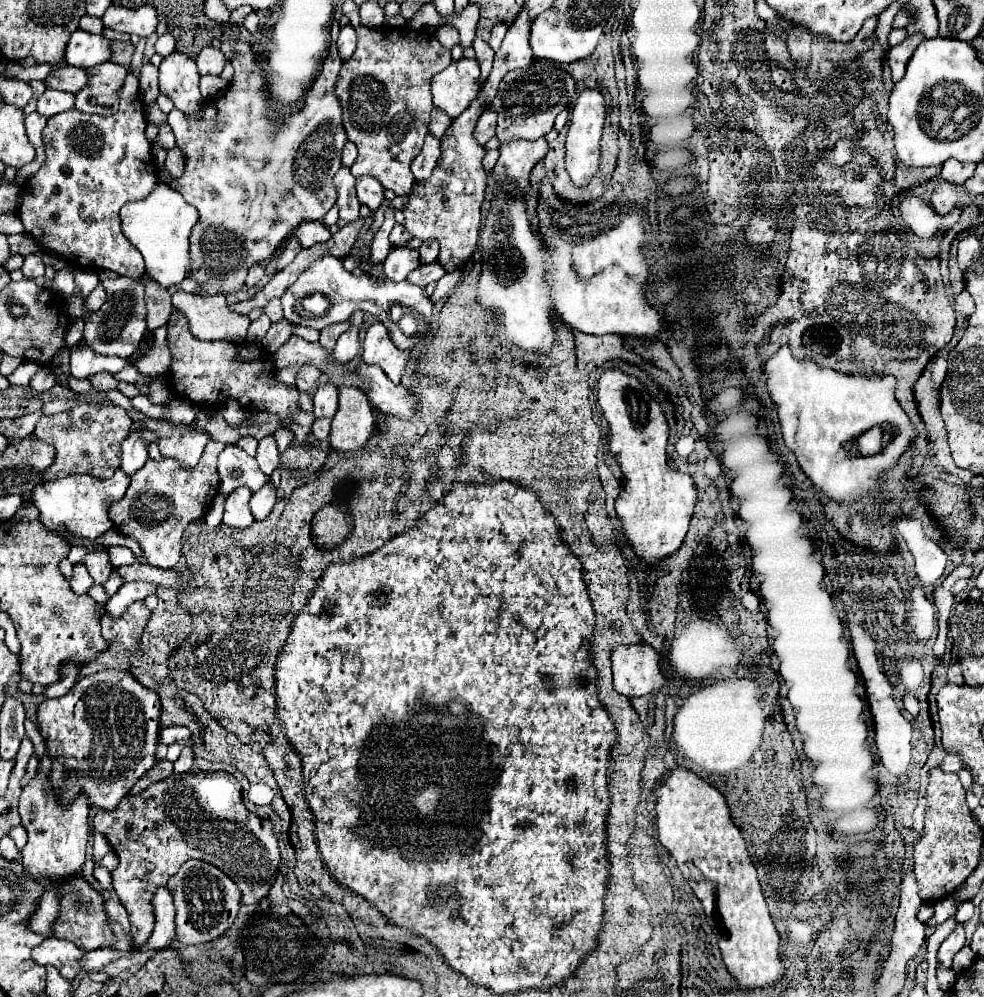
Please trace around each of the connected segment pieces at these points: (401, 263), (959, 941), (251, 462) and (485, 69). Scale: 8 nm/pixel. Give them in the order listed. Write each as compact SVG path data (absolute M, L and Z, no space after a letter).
M396 247L390 251L390 255L384 261L384 273L392 281L404 281L408 273L414 271L418 265L420 265L418 249Z
M958 925L956 931L952 931L952 935L940 945L940 949L938 949L938 965L944 967L944 969L952 969L954 955L964 947L964 943L966 943L964 927Z
M238 445L224 447L218 457L218 475L222 495L230 495L238 487L248 487L256 493L270 481L270 477L260 471L256 459L246 455Z
M476 37L476 41L474 41L474 51L476 51L476 59L478 59L480 67L482 67L482 77L480 77L480 81L484 83L484 81L488 79L488 75L490 75L490 69L492 69L494 51L490 49L490 45L488 45L486 41L482 41L482 39L478 39L478 37Z

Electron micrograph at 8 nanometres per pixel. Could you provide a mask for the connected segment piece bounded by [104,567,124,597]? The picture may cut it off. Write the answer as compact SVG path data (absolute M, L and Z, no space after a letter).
M113 567L112 573L110 574L110 577L105 583L104 587L108 595L112 597L123 583L124 582L122 581L122 578L118 575L116 571L116 567Z

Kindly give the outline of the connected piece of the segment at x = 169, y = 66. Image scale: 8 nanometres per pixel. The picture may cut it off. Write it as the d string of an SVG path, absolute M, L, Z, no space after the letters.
M172 53L160 63L160 93L170 97L184 115L192 115L202 107L198 79L196 63L184 53Z

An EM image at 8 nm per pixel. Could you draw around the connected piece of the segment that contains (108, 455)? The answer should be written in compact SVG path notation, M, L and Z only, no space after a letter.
M80 403L66 413L40 417L34 435L56 447L56 461L44 471L44 481L50 481L54 477L66 477L72 473L88 473L100 479L112 477L120 463L120 443L128 437L130 429L132 419L118 405L98 407L90 403Z

